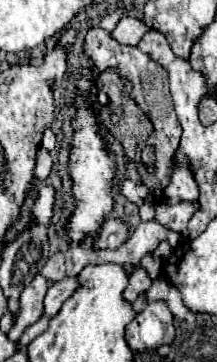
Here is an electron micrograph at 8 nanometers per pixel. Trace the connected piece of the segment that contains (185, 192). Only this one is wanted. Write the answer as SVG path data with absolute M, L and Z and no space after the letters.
M176 168L176 172L170 178L170 184L164 190L166 204L196 202L196 196L198 196L198 188L196 188L196 180L192 180L192 172L188 172L188 168Z

